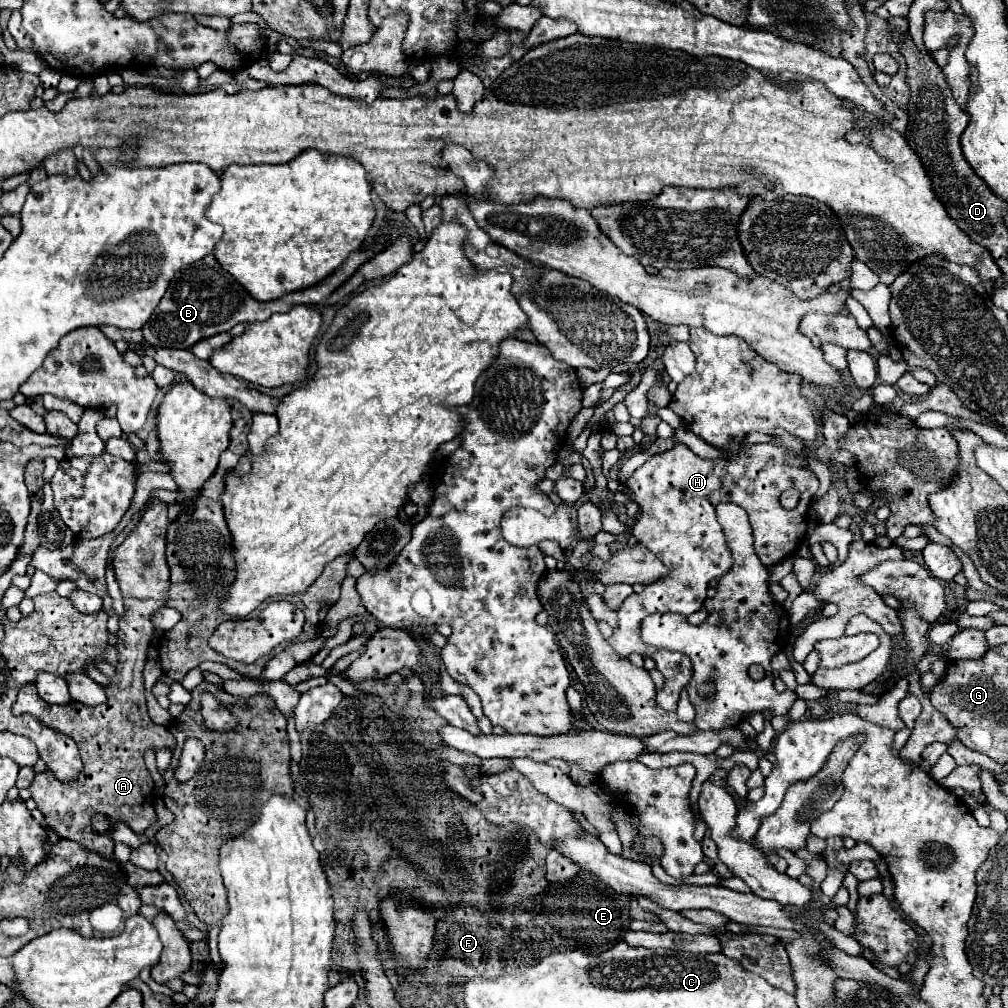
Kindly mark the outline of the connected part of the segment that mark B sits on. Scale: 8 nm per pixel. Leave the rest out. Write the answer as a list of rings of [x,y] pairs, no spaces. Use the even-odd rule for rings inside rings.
[[[358,251],[344,261],[332,275],[328,275],[318,285],[312,285],[304,291],[288,293],[276,301],[256,301],[230,273],[222,269],[222,265],[216,261],[216,257],[210,253],[204,259],[182,267],[170,281],[170,287],[166,295],[162,297],[160,305],[156,307],[156,313],[152,313],[150,323],[144,325],[144,341],[152,347],[170,347],[170,349],[192,349],[194,343],[230,331],[236,323],[254,323],[254,321],[266,321],[274,313],[286,313],[298,303],[314,303],[322,305],[352,273],[366,263],[366,253]]]

